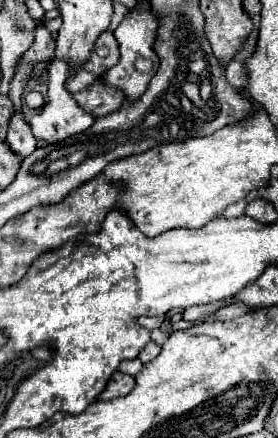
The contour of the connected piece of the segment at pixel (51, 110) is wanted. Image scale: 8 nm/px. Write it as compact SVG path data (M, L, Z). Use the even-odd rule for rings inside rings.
M51 60L49 70L49 96L47 104L29 120L35 138L47 142L61 142L73 134L87 130L95 118L83 112L71 100L71 94L65 90L65 80L69 76L67 64L61 60Z

